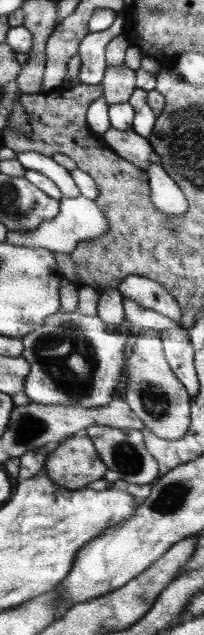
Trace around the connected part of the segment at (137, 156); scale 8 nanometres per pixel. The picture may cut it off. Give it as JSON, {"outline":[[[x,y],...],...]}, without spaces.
{"outline":[[[111,127],[102,135],[107,147],[126,161],[140,168],[148,168],[154,156],[149,140],[138,135],[136,131],[127,129],[120,131]]]}

